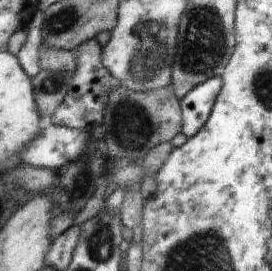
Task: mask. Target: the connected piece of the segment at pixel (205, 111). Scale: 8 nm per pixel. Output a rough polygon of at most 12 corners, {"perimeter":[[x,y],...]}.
{"perimeter":[[220,76],[200,83],[183,100],[183,131],[196,135],[219,95]]}

